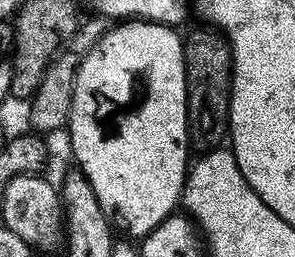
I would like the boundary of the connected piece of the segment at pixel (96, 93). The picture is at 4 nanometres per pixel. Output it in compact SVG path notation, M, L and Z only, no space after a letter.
M126 19L113 27L107 28L106 34L84 54L82 62L76 69L76 83L72 95L68 134L70 133L70 149L78 160L77 168L92 183L92 191L96 191L96 199L109 217L115 230L123 229L130 239L141 239L152 232L165 218L175 212L182 195L182 186L186 184L188 160L186 148L192 145L190 130L186 128L186 51L181 36L177 37L175 30L168 25L158 25L154 21L141 19Z

